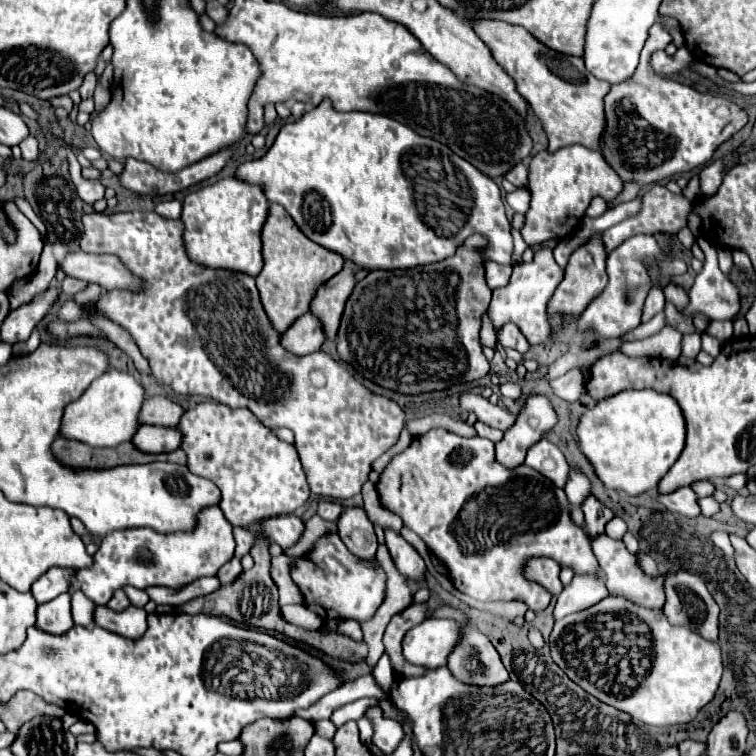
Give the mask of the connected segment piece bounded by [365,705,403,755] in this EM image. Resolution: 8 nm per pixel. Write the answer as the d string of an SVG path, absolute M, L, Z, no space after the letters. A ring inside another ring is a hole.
M373 705L365 711L365 719L371 721L373 725L373 743L387 755L391 753L397 743L401 741L403 737L403 731L401 731L401 725L389 717L383 715L383 709L379 705Z

